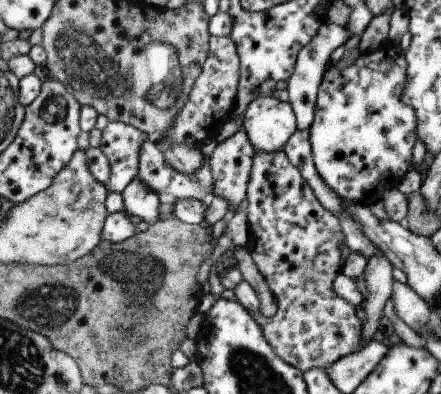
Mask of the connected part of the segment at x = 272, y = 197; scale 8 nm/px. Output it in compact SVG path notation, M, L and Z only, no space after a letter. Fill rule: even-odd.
M282 149L273 153L256 151L246 200L249 229L247 247L276 299L275 315L263 326L259 325L273 352L304 372L311 368L325 369L340 357L359 351L365 344L361 338L361 322L355 315L354 307L333 291L335 276L340 273L342 266L339 247L345 245L337 217L323 209L310 185L299 169L291 165Z

